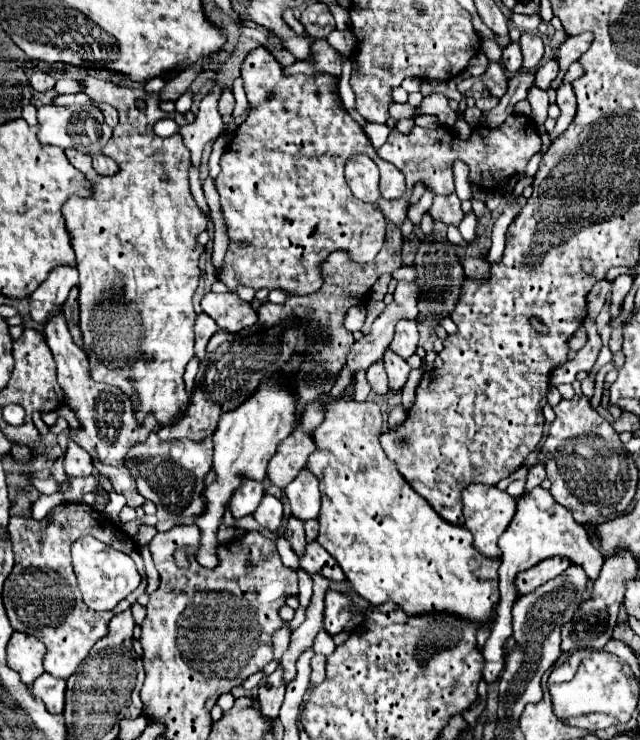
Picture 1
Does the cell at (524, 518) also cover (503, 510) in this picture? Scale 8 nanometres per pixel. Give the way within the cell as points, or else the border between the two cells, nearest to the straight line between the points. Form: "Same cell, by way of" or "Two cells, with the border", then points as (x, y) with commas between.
Two cells, with the border (499, 558), (501, 557), (501, 550), (498, 548), (498, 542), (500, 536), (506, 531), (514, 517), (516, 499)

